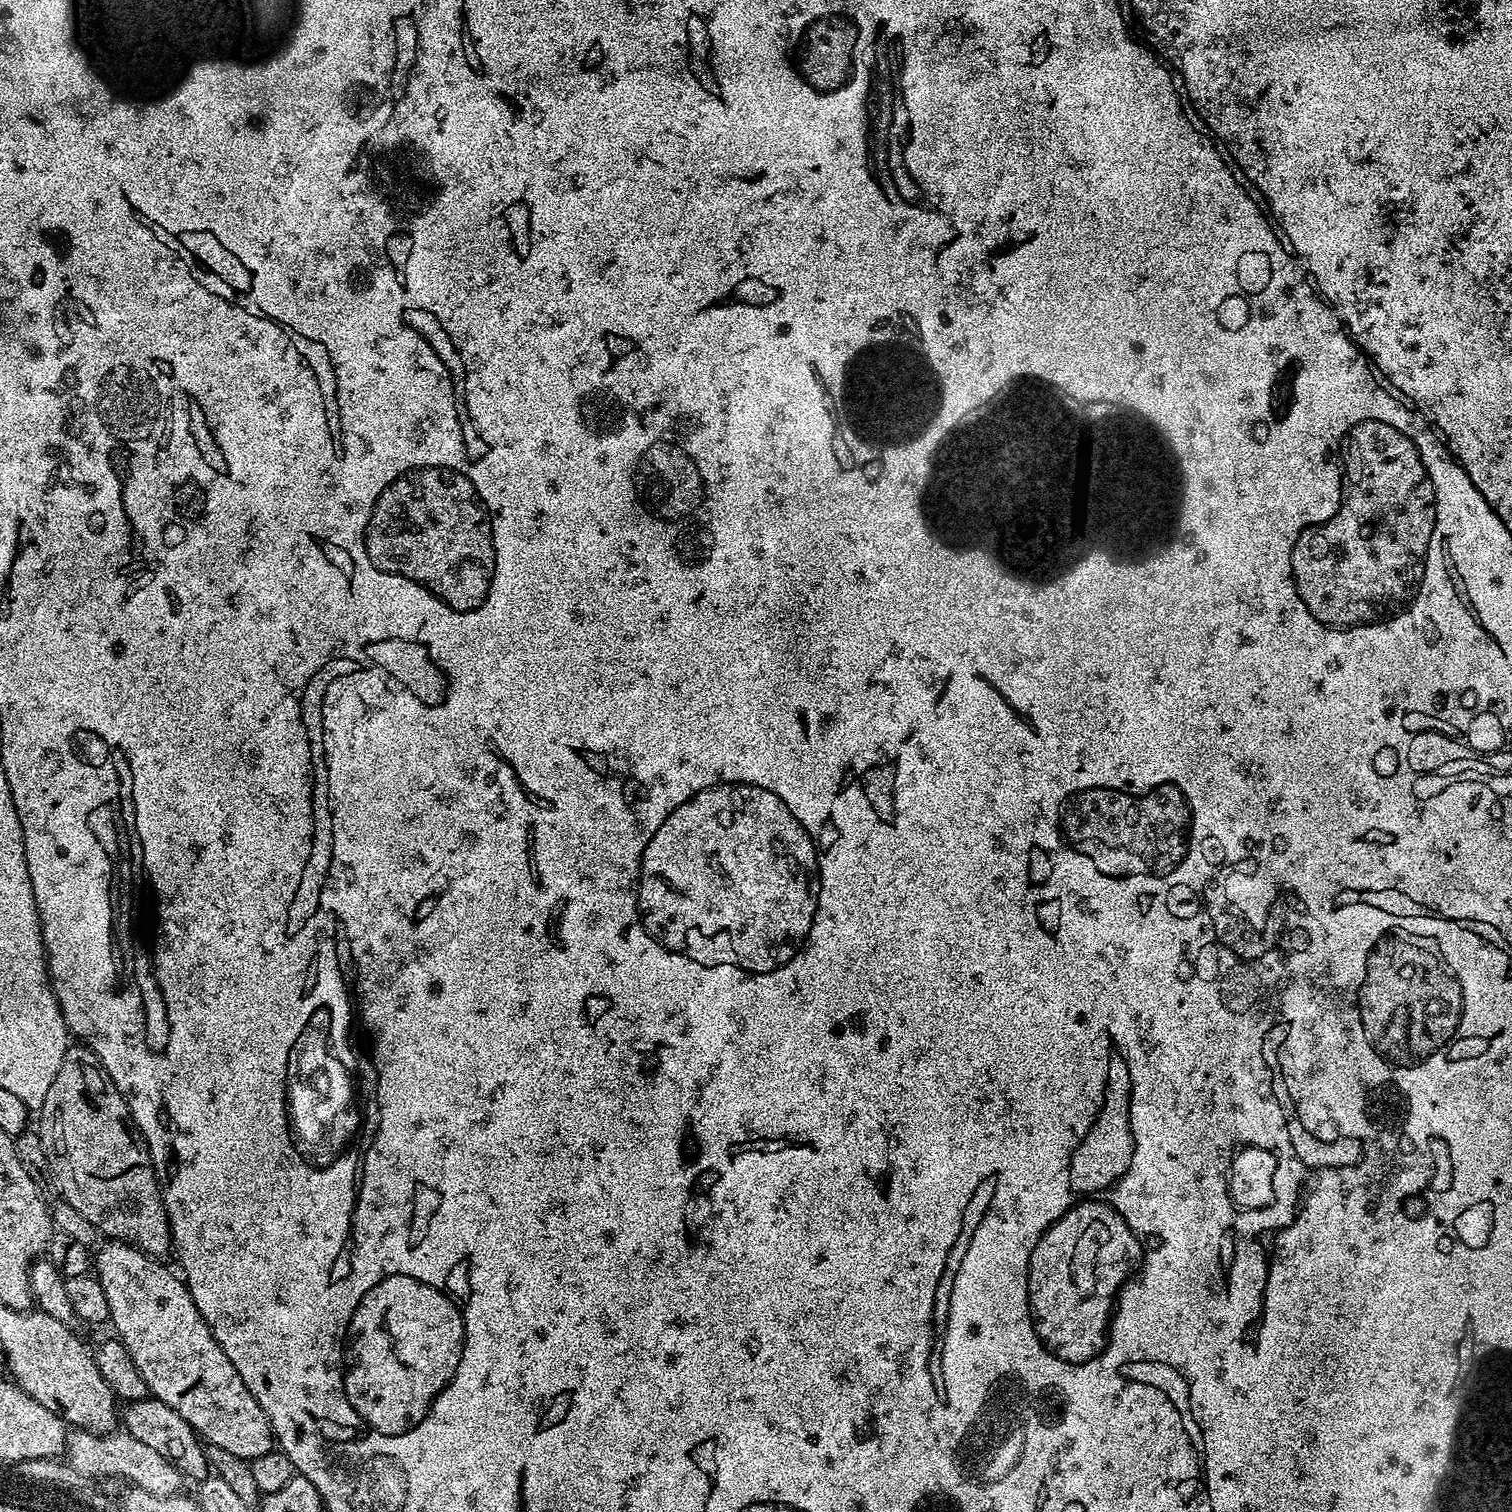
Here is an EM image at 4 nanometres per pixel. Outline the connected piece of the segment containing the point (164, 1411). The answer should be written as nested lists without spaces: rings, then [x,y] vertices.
[[[155,1398],[134,1400],[125,1408],[128,1409],[125,1412],[123,1409],[122,1412],[123,1431],[129,1432],[131,1436],[138,1438],[138,1442],[142,1442],[145,1446],[152,1447],[156,1453],[162,1454],[162,1458],[166,1458],[166,1462],[170,1462],[178,1469],[181,1477],[188,1479],[189,1476],[193,1482],[208,1479],[210,1465],[205,1445],[198,1433],[190,1426],[190,1422],[186,1422],[186,1418],[182,1418],[182,1414],[178,1414],[178,1410],[170,1410],[170,1406],[166,1406],[166,1402]]]

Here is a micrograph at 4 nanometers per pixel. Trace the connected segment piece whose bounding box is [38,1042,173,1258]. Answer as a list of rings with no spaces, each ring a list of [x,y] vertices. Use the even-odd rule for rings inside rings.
[[[73,1043],[66,1050],[66,1058],[62,1058],[62,1066],[58,1066],[58,1075],[46,1094],[46,1102],[42,1102],[38,1110],[38,1116],[38,1133],[45,1148],[51,1179],[56,1179],[60,1187],[59,1199],[74,1206],[86,1222],[95,1226],[97,1233],[104,1235],[105,1232],[105,1237],[121,1240],[148,1256],[160,1258],[163,1252],[171,1253],[172,1231],[164,1200],[160,1197],[160,1183],[152,1169],[152,1155],[140,1133],[128,1121],[128,1103],[122,1098],[118,1086],[114,1086],[100,1065],[100,1059],[83,1044]]]

